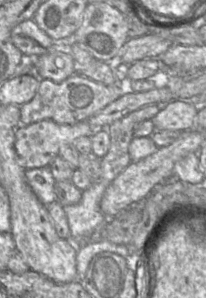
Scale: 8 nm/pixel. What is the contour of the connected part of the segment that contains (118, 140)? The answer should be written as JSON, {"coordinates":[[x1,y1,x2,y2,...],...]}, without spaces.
{"coordinates":[[147,105,114,121,107,127,110,148,101,158,101,177,99,179,112,182,132,162,129,145,134,138,135,127,145,120,152,119,162,106]]}

